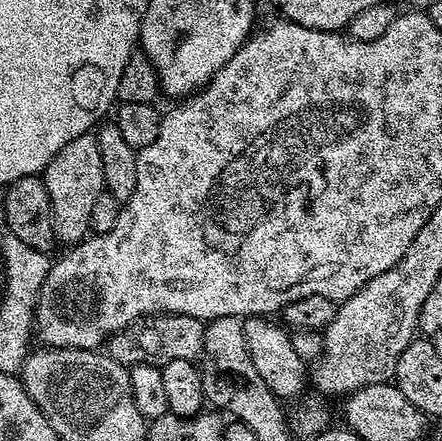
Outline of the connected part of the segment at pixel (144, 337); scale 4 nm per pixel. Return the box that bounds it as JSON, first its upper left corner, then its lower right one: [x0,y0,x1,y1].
[105,313,204,367]

